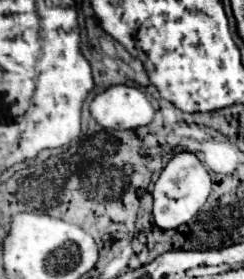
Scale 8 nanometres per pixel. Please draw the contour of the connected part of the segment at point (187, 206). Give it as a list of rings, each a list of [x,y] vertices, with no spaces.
[[[179,153],[175,155],[167,167],[161,171],[161,177],[157,179],[153,187],[153,217],[155,223],[161,229],[175,229],[189,219],[197,215],[197,211],[203,207],[211,191],[211,179],[201,161],[193,153]]]

